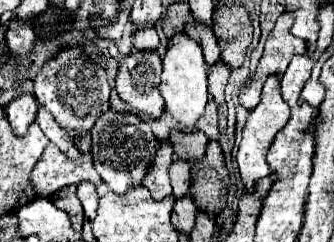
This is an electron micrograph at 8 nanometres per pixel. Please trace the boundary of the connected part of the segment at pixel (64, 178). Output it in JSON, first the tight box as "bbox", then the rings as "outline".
{"bbox":[31,145,105,197],"outline":[[[47,145],[43,153],[45,155],[41,155],[39,163],[31,173],[39,197],[49,197],[61,187],[75,185],[81,181],[91,181],[99,195],[103,193],[105,185],[93,167],[91,153],[85,153],[79,161],[69,161],[55,145]]]}

